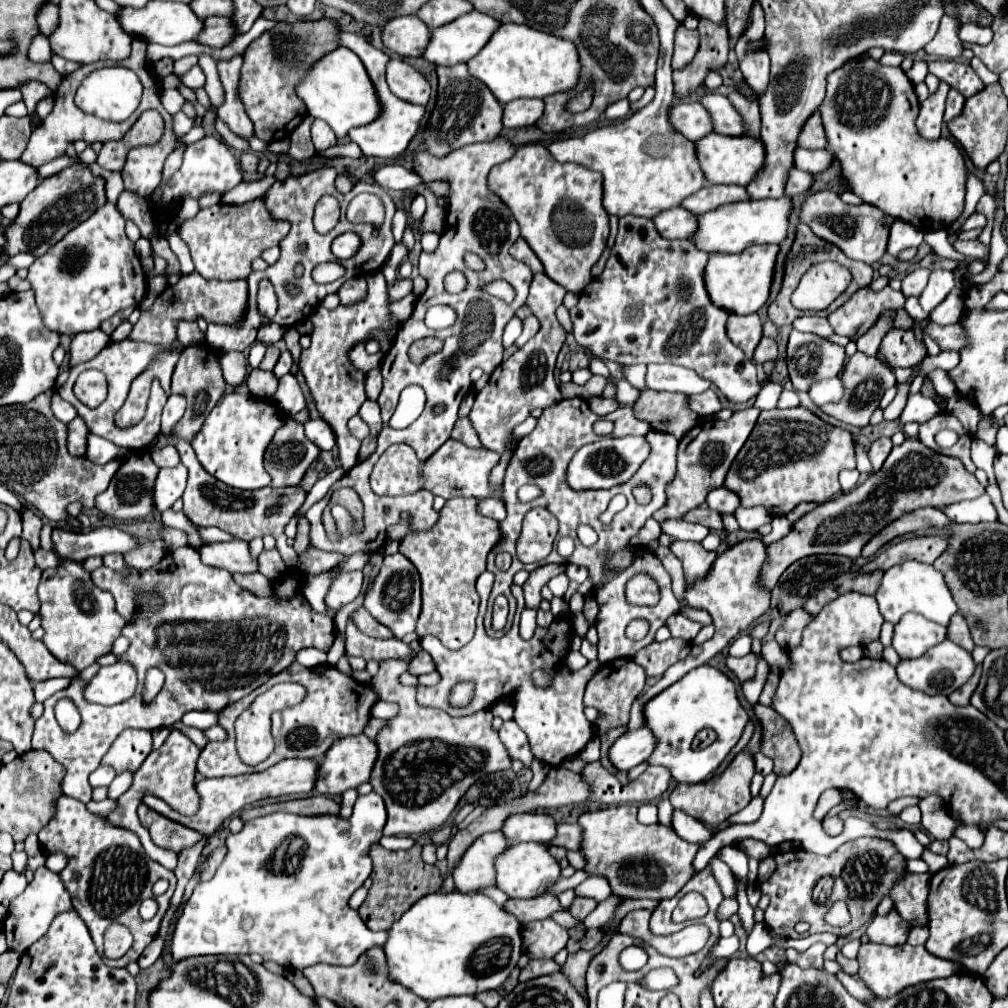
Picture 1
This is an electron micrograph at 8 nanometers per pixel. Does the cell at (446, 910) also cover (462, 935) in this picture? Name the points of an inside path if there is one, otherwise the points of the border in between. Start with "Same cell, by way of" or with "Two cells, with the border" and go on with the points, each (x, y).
Same cell, by way of (461, 921)

